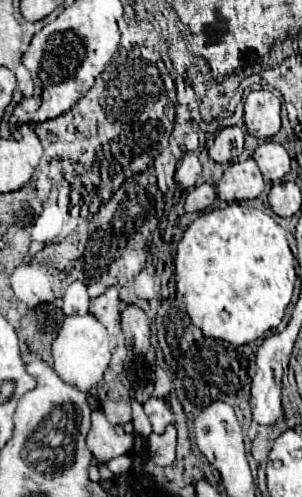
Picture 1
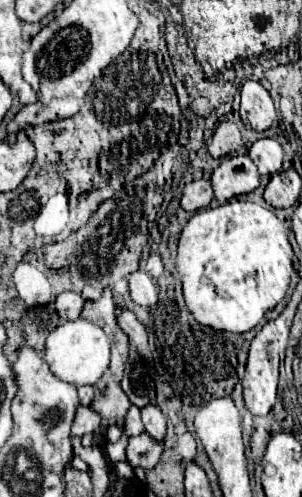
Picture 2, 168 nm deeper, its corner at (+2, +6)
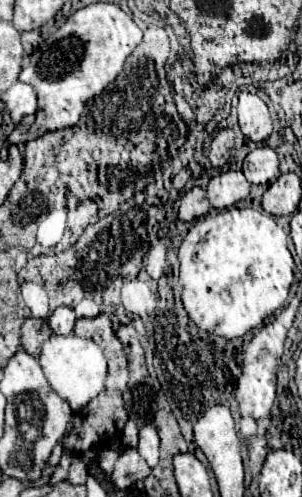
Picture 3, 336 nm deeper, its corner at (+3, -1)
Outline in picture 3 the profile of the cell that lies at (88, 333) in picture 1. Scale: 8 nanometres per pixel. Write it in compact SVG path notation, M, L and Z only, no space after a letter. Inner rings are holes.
M52 335L42 345L40 365L44 369L44 375L52 389L70 403L74 411L80 411L86 407L102 389L106 379L106 357L92 339L84 339L78 335Z

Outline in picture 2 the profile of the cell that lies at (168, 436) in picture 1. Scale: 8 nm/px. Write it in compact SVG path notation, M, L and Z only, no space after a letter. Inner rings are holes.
M145 432L139 436L129 438L127 444L127 462L133 468L143 468L149 470L159 462L159 456L163 452L163 444L155 442L153 438L149 438Z

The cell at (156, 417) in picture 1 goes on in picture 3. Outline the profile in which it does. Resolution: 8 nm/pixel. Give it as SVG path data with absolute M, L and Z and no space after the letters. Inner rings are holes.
M144 425L140 429L140 445L138 445L140 455L146 459L146 463L150 467L156 467L158 463L158 453L160 453L160 437L156 427L152 425Z

